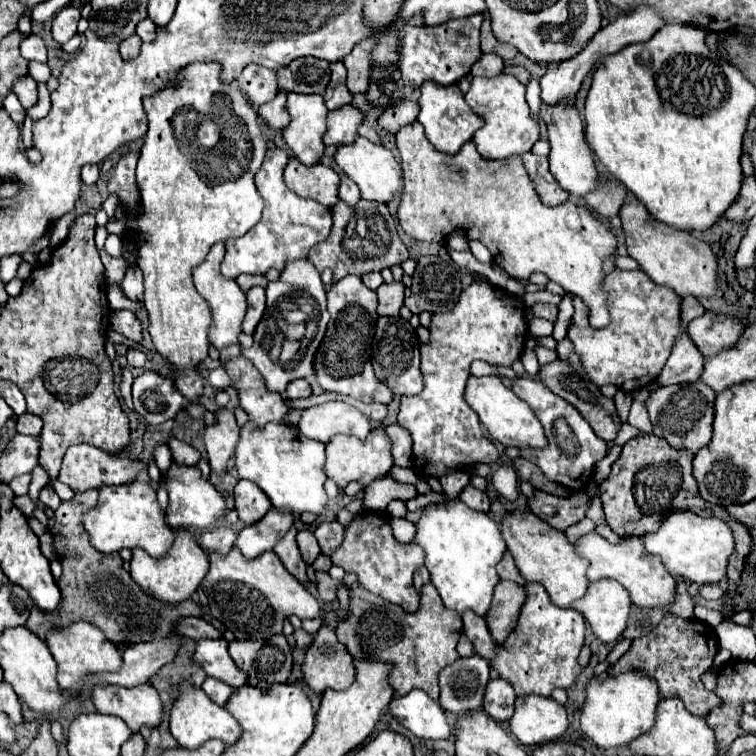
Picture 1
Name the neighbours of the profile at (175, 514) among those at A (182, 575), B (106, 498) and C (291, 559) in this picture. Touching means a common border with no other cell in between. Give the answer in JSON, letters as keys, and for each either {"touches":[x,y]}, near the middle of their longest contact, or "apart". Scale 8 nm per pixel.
{"A":{"touches":[184,527]},"B":{"touches":[166,521]},"C":"apart"}

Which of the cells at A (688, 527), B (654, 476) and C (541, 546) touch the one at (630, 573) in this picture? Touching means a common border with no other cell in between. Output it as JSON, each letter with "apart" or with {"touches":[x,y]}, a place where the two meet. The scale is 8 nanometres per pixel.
{"A":{"touches":[656,556]},"B":{"touches":[632,535]},"C":{"touches":[583,559]}}

